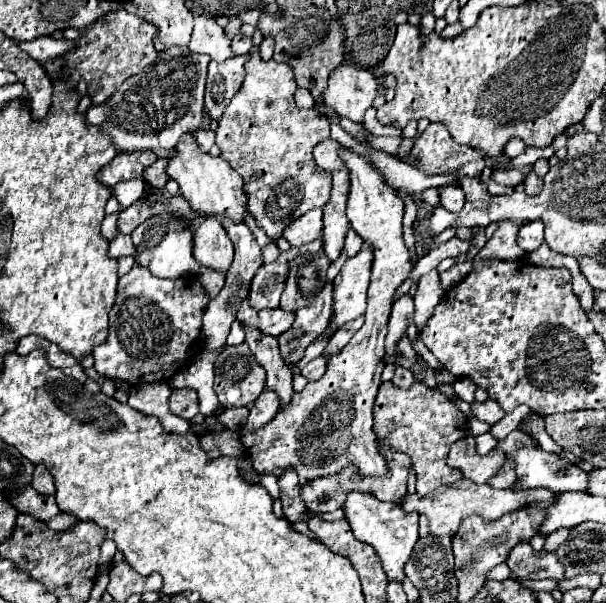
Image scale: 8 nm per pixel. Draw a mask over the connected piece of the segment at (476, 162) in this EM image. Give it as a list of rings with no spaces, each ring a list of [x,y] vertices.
[[[430,124],[414,142],[412,156],[418,158],[418,170],[428,174],[464,172],[472,178],[484,170],[484,158],[470,146],[456,144],[446,126]]]

